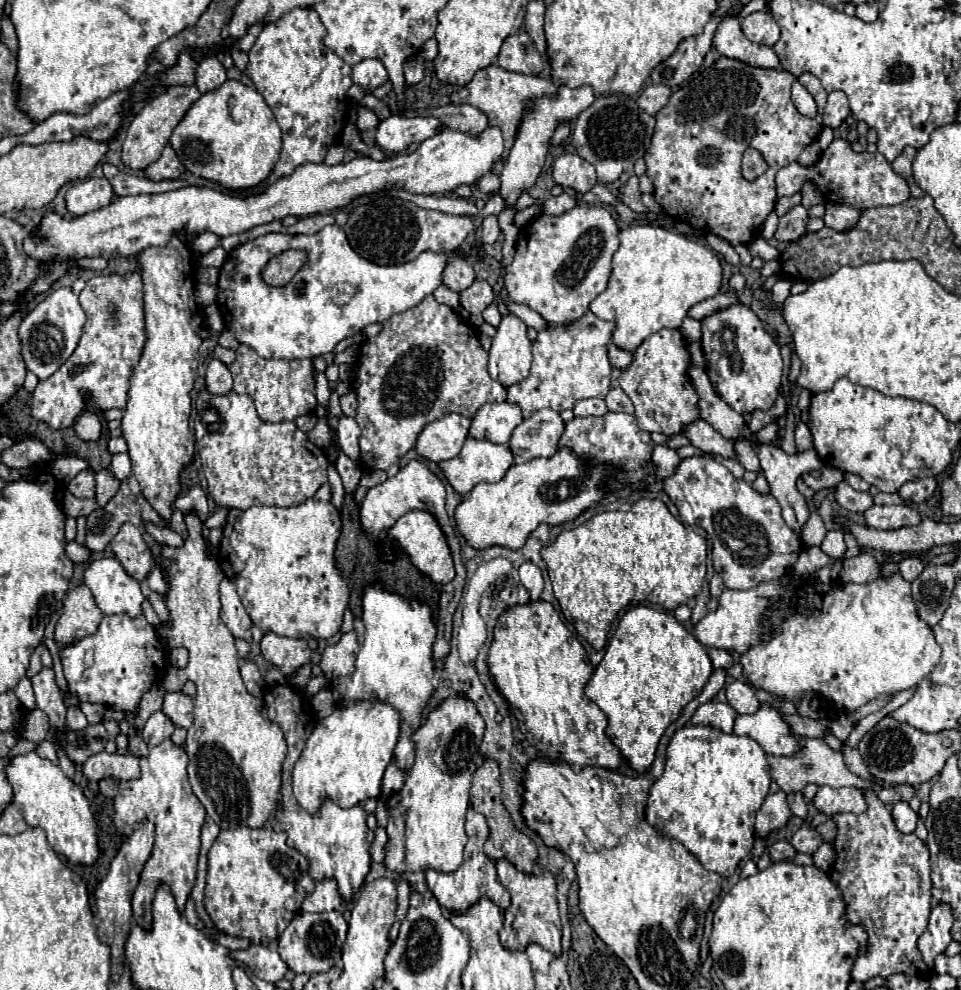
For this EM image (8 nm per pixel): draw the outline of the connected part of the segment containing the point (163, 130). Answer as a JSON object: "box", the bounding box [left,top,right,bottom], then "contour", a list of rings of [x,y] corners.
{"box":[122,86,200,170],"contour":[[[170,86],[160,96],[146,102],[146,106],[132,118],[126,128],[126,140],[122,144],[122,162],[132,170],[144,170],[148,164],[156,162],[160,158],[162,148],[168,144],[172,130],[198,98],[200,92],[196,86]]]}

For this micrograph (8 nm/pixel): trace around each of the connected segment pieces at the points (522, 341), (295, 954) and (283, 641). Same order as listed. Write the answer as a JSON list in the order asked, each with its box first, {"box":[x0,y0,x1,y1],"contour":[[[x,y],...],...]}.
[{"box":[488,304,532,386],"contour":[[[498,304],[502,324],[492,340],[488,372],[502,386],[512,386],[528,378],[532,364],[532,342],[526,336],[526,324],[512,316],[504,304]]]},{"box":[278,912,348,974],"contour":[[[298,912],[278,938],[278,954],[296,974],[326,972],[336,964],[336,958],[340,956],[346,932],[348,922],[344,922],[344,916],[340,912],[320,912],[320,914]]]},{"box":[262,634,310,678],"contour":[[[264,634],[262,642],[262,654],[268,662],[272,662],[286,678],[292,678],[298,668],[304,664],[310,664],[310,648],[304,640],[298,638],[286,638],[278,634]]]}]

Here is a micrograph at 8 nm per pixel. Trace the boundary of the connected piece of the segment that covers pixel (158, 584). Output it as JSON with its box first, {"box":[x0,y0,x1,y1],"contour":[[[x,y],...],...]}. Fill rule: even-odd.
{"box":[148,568,168,594],"contour":[[[154,568],[152,572],[150,572],[150,576],[148,576],[148,588],[152,590],[152,592],[158,592],[158,594],[168,594],[168,584],[166,584],[166,580],[164,580],[164,576],[162,576],[162,572],[158,570],[158,568]]]}

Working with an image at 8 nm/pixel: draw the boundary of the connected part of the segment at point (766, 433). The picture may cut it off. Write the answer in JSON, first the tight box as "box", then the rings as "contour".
{"box":[758,422,778,442],"contour":[[[772,422],[768,426],[764,426],[760,432],[758,432],[758,438],[762,442],[774,442],[778,440],[778,422]]]}

